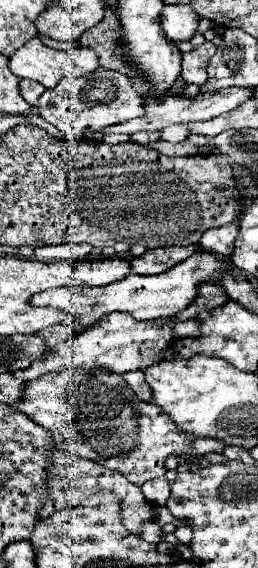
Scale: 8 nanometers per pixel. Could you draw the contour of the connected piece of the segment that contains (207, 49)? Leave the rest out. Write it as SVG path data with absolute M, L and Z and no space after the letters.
M210 41L202 43L200 47L194 47L194 51L190 53L184 53L182 55L182 79L186 83L202 85L208 77L206 65L214 53L216 53L216 45Z

